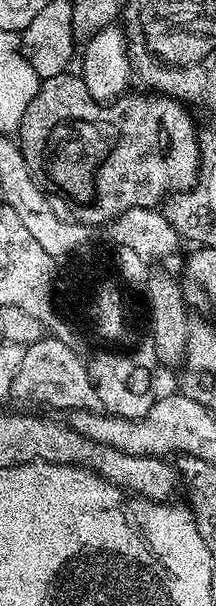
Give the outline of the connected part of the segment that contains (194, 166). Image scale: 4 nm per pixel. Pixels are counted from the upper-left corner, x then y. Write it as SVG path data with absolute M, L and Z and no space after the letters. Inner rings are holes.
M65 72L41 81L38 96L34 96L34 100L30 100L30 108L26 108L26 116L22 116L22 123L19 125L16 133L16 142L20 151L24 154L26 164L32 169L32 177L43 183L52 193L64 199L72 207L75 217L83 220L85 223L101 222L101 224L107 224L130 208L159 207L165 196L173 192L189 190L196 183L196 177L200 174L198 129L196 130L195 120L188 115L189 107L175 98L169 98L155 92L143 92L144 94L132 93L125 93L114 102L96 102L94 96L90 96L84 79L80 77L79 73ZM144 166L156 167L152 171L148 171L144 170Z

